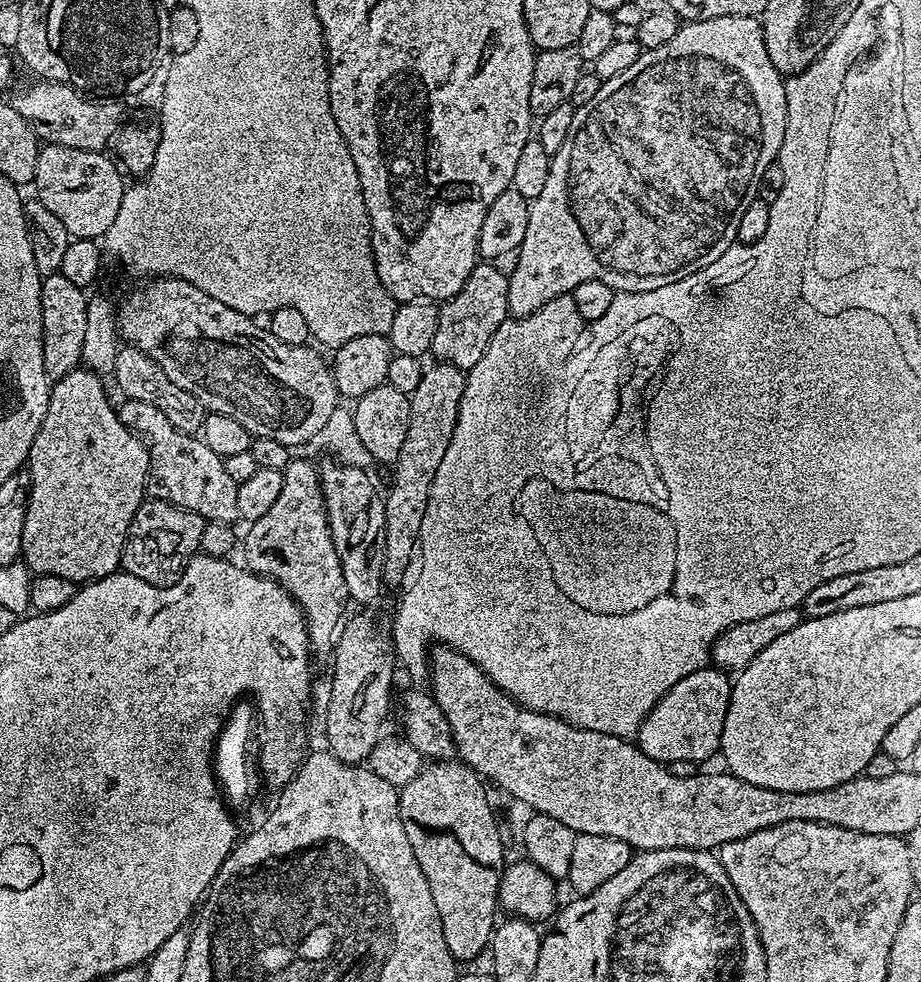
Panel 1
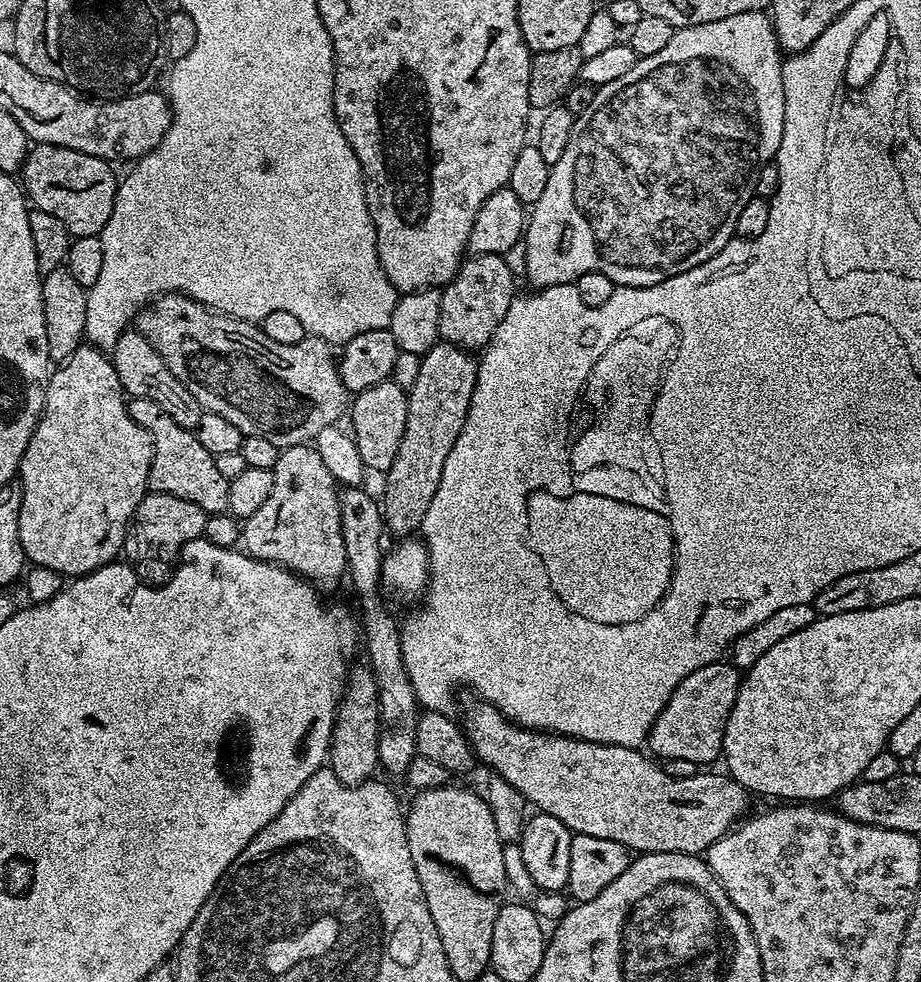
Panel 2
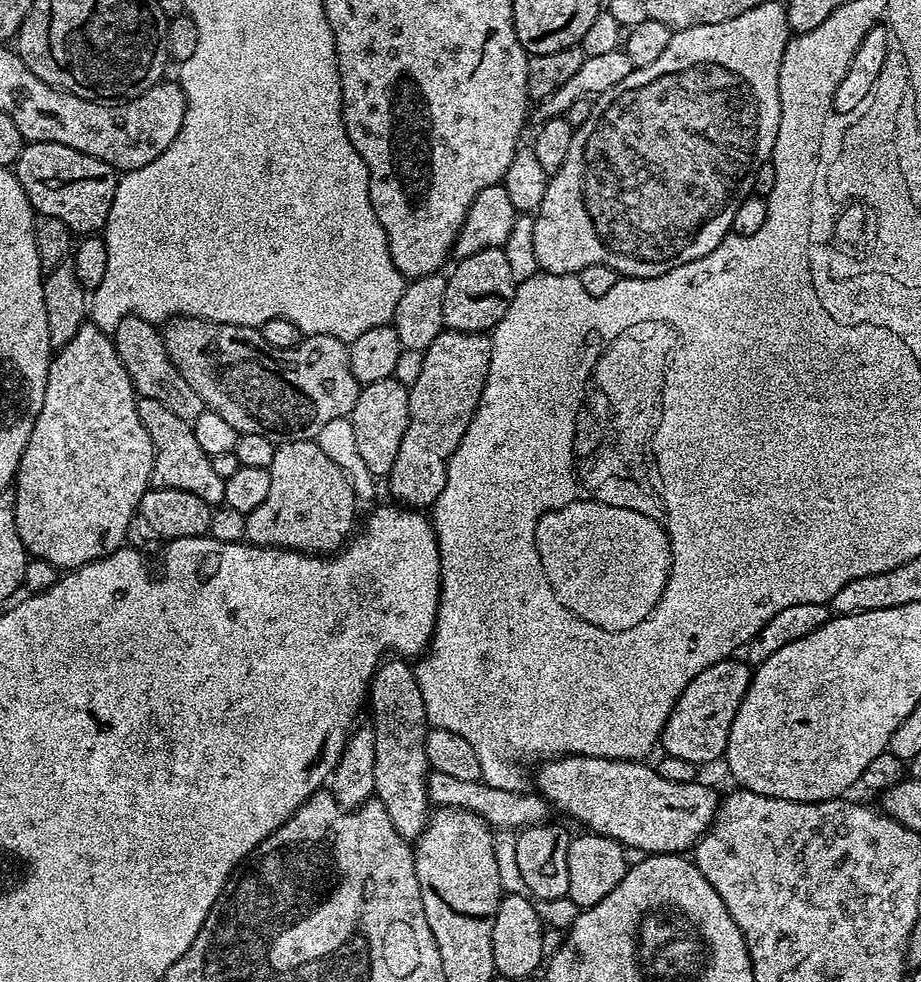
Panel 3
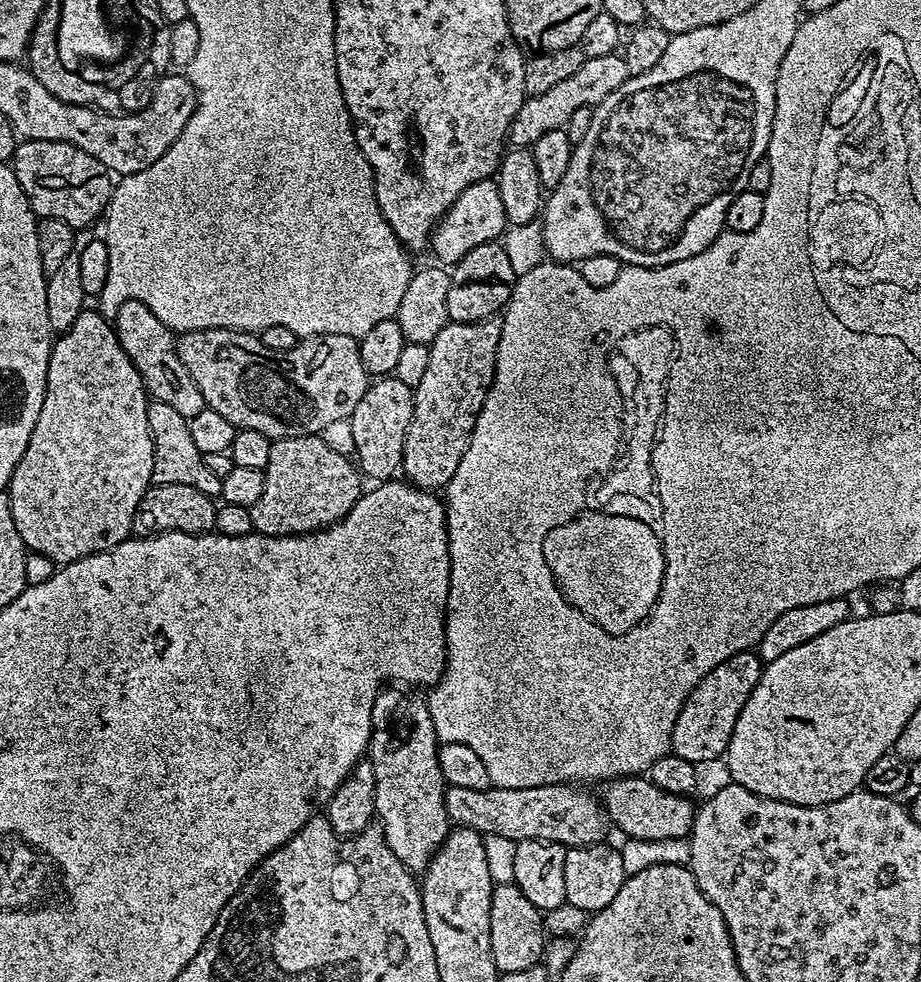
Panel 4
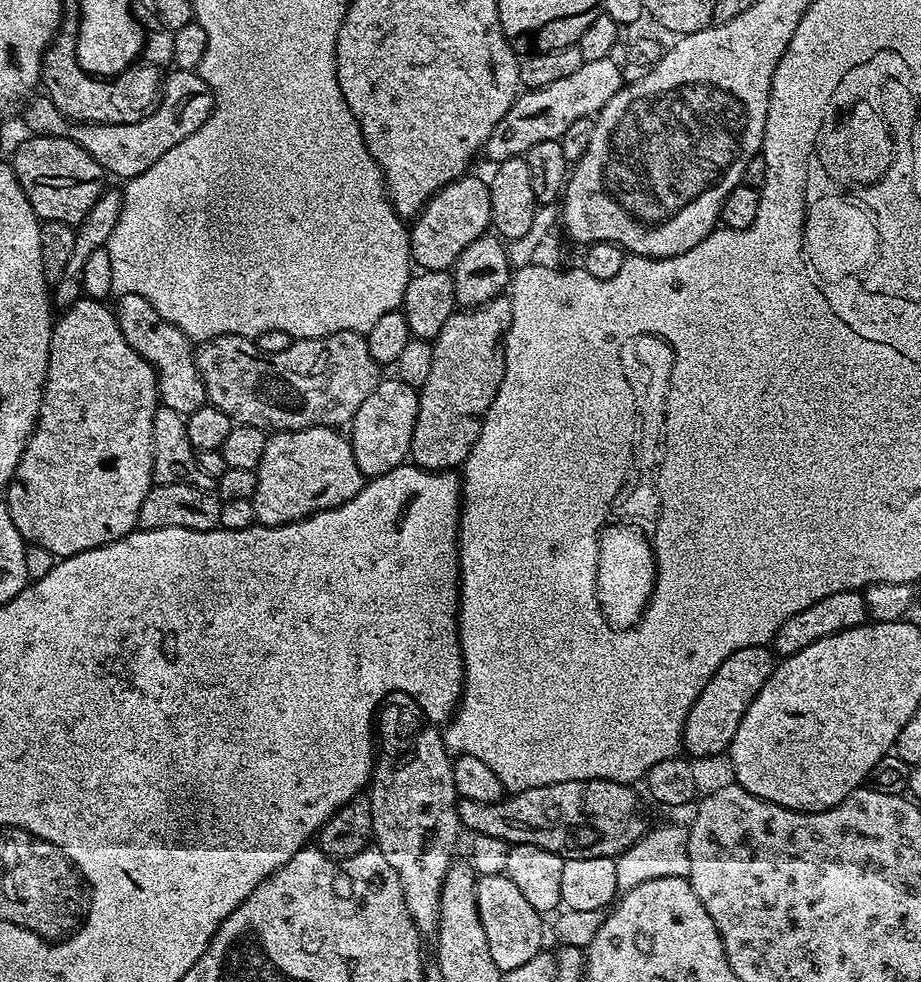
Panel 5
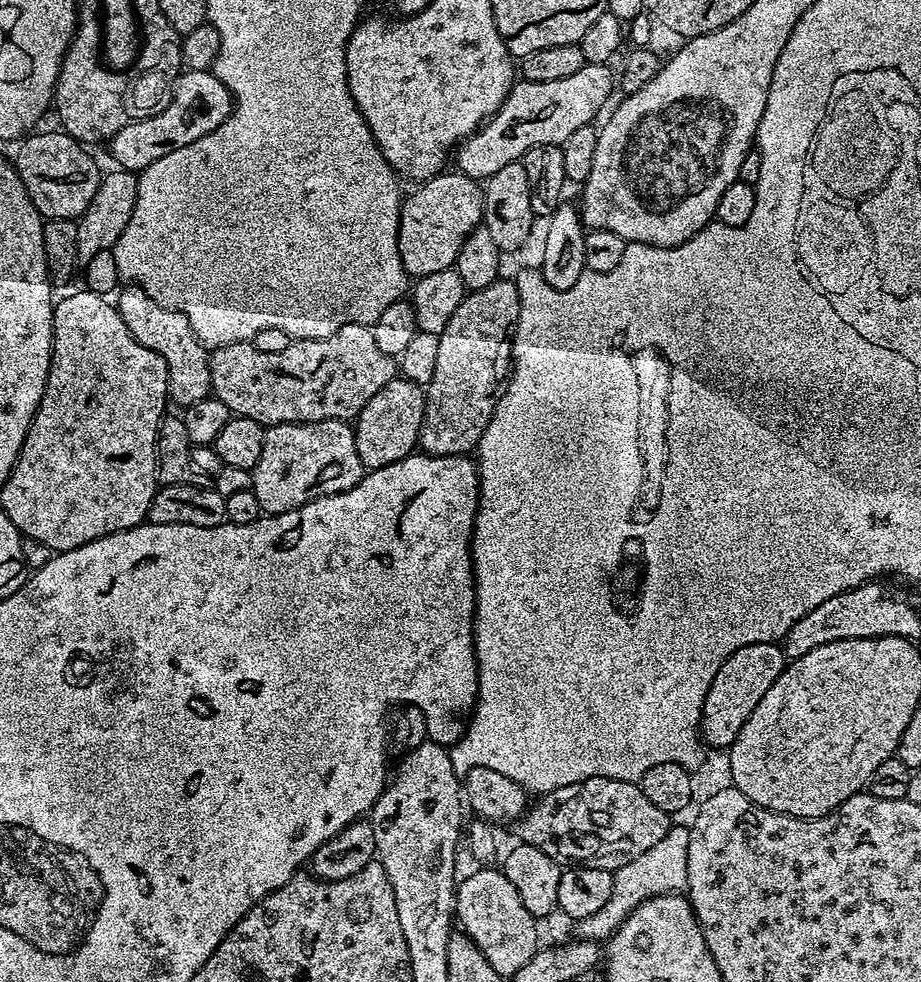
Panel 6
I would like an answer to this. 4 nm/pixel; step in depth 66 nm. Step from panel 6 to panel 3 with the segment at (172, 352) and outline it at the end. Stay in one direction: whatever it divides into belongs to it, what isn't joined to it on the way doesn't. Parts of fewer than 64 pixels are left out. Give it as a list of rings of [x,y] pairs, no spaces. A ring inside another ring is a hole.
[[[140,316],[122,318],[116,331],[111,333],[111,338],[122,366],[126,366],[126,374],[130,374],[132,384],[136,387],[137,397],[154,398],[162,402],[162,406],[174,410],[178,418],[189,422],[196,420],[198,414],[205,412],[202,398],[198,398],[198,394],[190,390],[190,382],[186,382],[186,378],[182,378],[174,362],[170,362],[161,329],[153,321],[143,320]]]

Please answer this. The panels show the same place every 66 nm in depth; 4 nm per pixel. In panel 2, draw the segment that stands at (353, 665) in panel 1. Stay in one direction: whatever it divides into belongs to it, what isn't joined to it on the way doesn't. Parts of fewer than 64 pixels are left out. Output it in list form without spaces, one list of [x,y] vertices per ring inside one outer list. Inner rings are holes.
[[[368,666],[353,667],[346,677],[344,694],[336,707],[336,721],[332,727],[332,745],[327,763],[332,772],[346,786],[356,788],[377,775],[380,759],[380,711],[378,710],[378,686]]]

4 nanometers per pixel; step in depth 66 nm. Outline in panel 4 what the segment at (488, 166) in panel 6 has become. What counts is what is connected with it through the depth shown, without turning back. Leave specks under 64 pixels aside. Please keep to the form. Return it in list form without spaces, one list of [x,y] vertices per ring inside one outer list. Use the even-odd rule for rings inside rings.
[[[613,54],[602,58],[585,59],[582,66],[578,66],[578,71],[570,74],[570,78],[564,79],[563,82],[558,82],[558,86],[546,90],[546,94],[541,96],[528,96],[525,99],[518,114],[514,114],[514,122],[508,131],[507,143],[514,148],[529,147],[534,142],[538,142],[538,138],[542,138],[546,130],[565,127],[574,110],[592,108],[601,104],[607,96],[614,94],[614,90],[618,90],[618,86],[622,86],[622,82],[626,82],[628,77],[629,72],[623,55]]]

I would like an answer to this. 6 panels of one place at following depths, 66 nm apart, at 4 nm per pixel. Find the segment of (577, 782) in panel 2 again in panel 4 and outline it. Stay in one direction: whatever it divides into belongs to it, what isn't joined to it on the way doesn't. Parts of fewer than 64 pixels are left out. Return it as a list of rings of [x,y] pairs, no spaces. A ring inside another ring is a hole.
[[[621,776],[603,785],[602,807],[607,819],[612,820],[634,840],[665,840],[666,838],[685,839],[691,833],[692,819],[696,816],[693,801],[658,787],[651,778]]]

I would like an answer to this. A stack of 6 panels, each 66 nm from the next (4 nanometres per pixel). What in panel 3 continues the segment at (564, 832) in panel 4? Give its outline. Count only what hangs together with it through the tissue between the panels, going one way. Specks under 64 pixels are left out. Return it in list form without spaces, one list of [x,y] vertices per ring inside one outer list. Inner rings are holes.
[[[434,771],[428,773],[428,799],[441,808],[461,808],[480,815],[493,830],[519,830],[543,824],[549,819],[548,812],[550,813],[548,801],[535,791],[494,790],[494,786],[484,783],[481,779],[465,782],[463,778],[454,778],[450,774]]]

